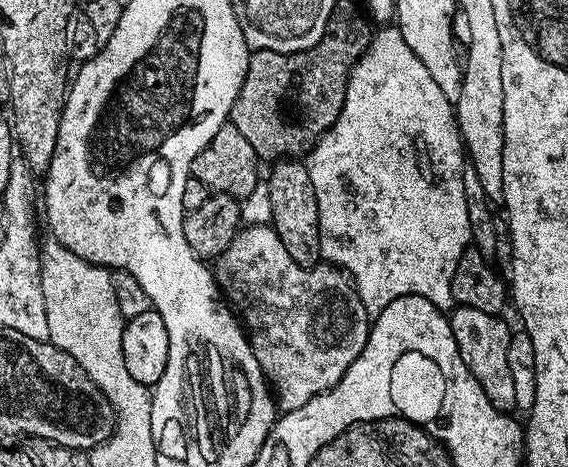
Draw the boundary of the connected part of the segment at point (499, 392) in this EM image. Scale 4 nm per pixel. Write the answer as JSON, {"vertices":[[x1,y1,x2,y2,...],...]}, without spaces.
{"vertices":[[458,305,449,314,449,318,452,335,460,351,460,359,464,359,464,367,472,371,484,395,488,395,488,399,494,406,503,411,513,410,516,406,516,390,508,367,508,343,512,336,512,329,501,321,503,319,501,316,476,311,476,307,467,305]]}

